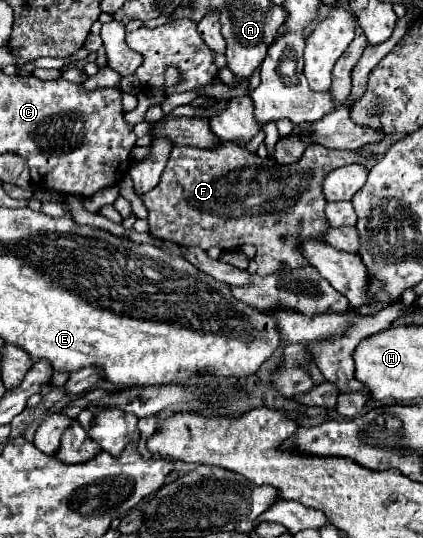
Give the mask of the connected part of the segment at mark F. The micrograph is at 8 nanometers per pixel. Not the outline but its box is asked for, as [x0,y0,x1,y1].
[143,142,377,276]

